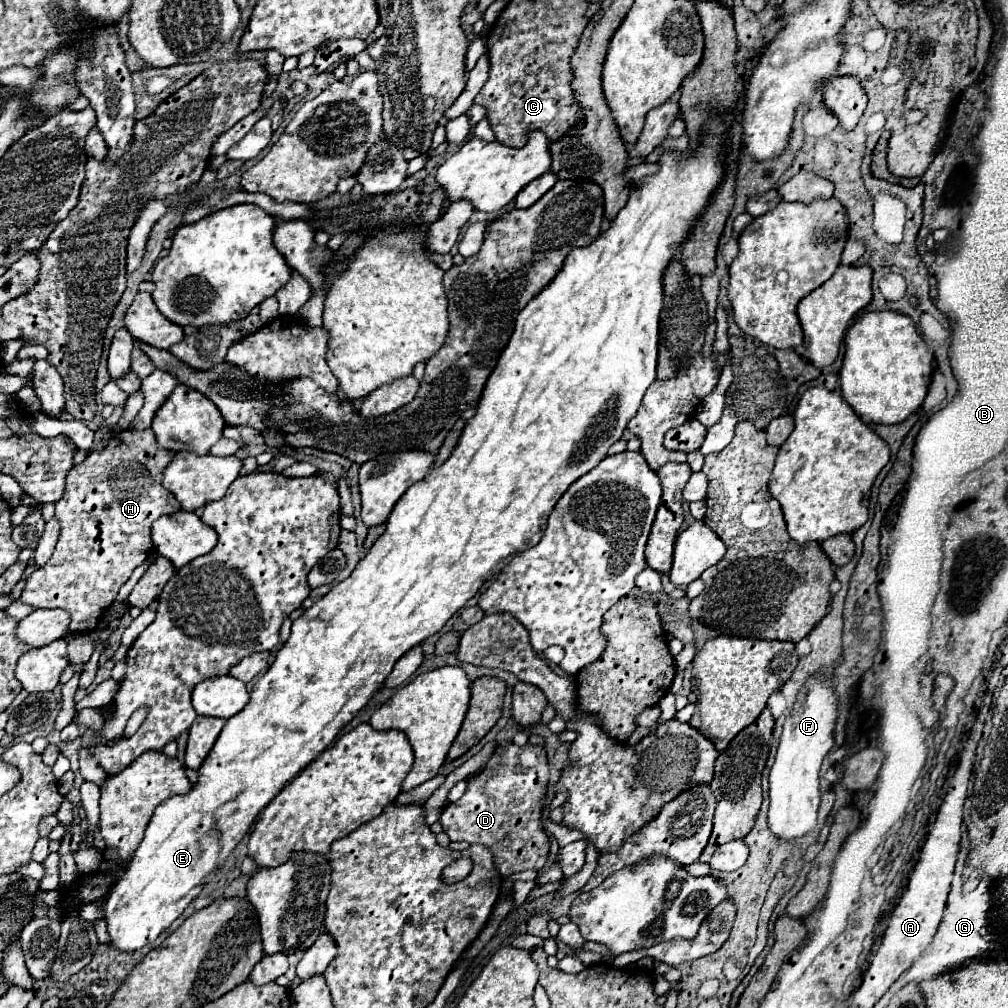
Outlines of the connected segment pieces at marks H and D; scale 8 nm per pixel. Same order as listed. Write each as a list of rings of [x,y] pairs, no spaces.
[[[124,430],[116,434],[108,448],[102,452],[90,452],[88,458],[74,466],[66,478],[66,492],[56,502],[56,518],[60,520],[60,540],[54,548],[52,558],[34,574],[26,578],[26,588],[20,596],[22,602],[34,608],[62,608],[70,612],[70,632],[92,632],[104,610],[116,598],[120,586],[132,576],[134,568],[140,566],[152,552],[150,526],[154,520],[180,510],[174,494],[162,486],[162,472],[172,462],[174,452],[162,450],[156,442],[154,432],[148,430]]]
[[[504,740],[498,744],[484,770],[468,780],[464,796],[458,802],[446,804],[438,822],[450,840],[488,846],[502,876],[530,868],[542,870],[550,852],[548,834],[540,824],[548,782],[550,770],[544,746],[534,746],[530,742],[526,746],[516,746]]]

